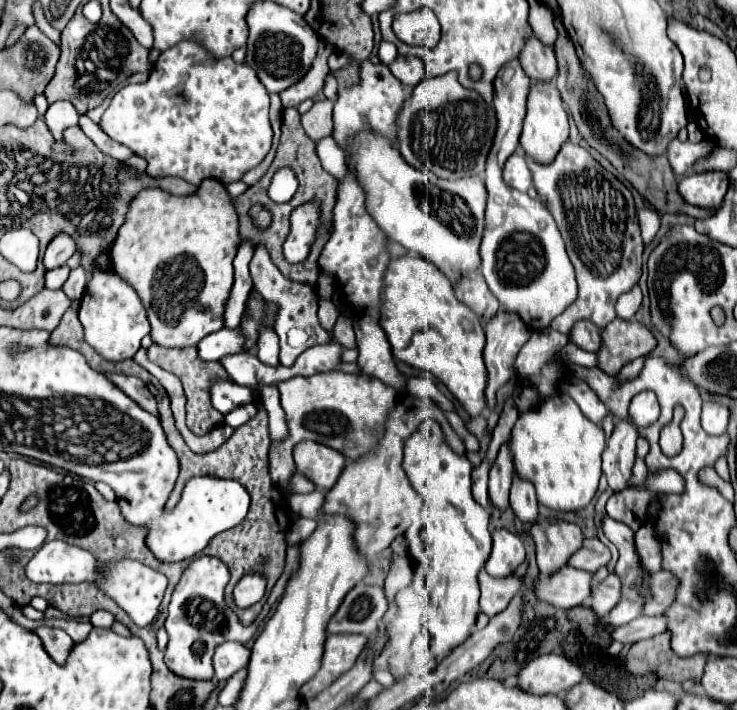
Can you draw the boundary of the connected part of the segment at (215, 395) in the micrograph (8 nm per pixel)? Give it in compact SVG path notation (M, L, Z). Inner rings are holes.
M215 378L211 382L211 404L221 414L227 414L243 404L255 402L255 392L251 388L243 388L239 384L233 384L231 380Z

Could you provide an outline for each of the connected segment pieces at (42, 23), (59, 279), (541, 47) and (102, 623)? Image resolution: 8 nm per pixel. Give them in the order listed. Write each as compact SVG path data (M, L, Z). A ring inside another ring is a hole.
M35 4L35 8L33 8L33 12L35 12L35 18L37 18L37 26L51 38L51 40L55 40L55 42L59 42L61 40L61 32L57 32L45 18L43 18L43 12L41 12L41 6L39 4Z
M59 266L59 268L55 268L55 270L45 272L45 288L49 288L49 290L59 290L59 288L65 284L67 276L69 276L69 268L67 268L67 266Z
M529 36L525 40L517 58L531 80L551 80L555 76L555 52L537 36Z
M97 610L97 612L93 612L93 614L91 614L91 624L93 624L93 626L99 626L99 628L109 628L113 622L115 622L115 618L111 616L111 612Z

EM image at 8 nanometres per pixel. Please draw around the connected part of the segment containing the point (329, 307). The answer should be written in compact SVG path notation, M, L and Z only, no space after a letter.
M319 298L319 320L321 320L321 326L323 328L327 328L329 332L333 330L333 324L335 324L335 320L337 320L337 316L339 316L339 312L337 312L337 308L335 308L335 304L331 302L331 300L325 300L325 298Z

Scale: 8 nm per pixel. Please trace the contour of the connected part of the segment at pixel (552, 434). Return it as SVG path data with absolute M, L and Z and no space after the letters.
M553 396L541 402L541 406L519 416L511 432L511 452L515 460L515 472L527 476L535 484L539 504L573 512L585 508L601 478L601 452L605 450L605 432L591 422L571 396Z

